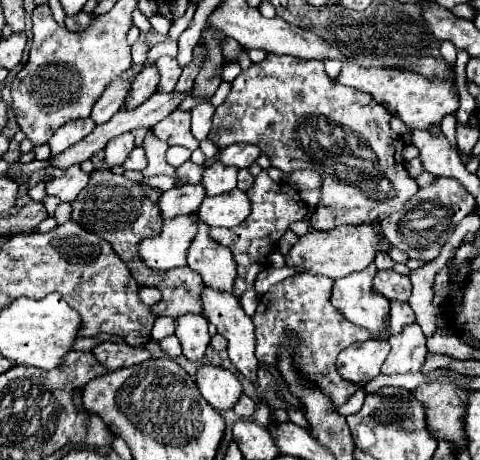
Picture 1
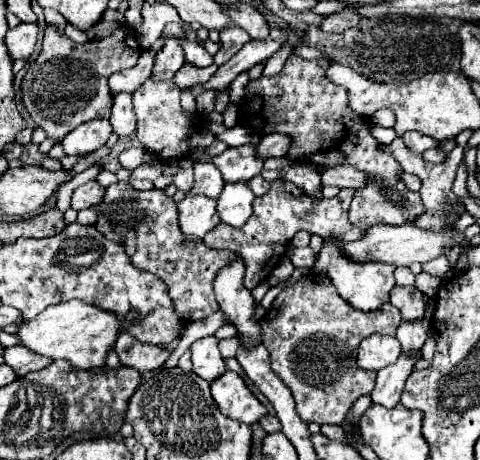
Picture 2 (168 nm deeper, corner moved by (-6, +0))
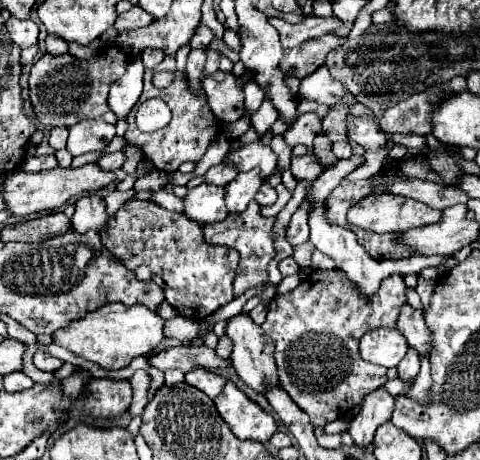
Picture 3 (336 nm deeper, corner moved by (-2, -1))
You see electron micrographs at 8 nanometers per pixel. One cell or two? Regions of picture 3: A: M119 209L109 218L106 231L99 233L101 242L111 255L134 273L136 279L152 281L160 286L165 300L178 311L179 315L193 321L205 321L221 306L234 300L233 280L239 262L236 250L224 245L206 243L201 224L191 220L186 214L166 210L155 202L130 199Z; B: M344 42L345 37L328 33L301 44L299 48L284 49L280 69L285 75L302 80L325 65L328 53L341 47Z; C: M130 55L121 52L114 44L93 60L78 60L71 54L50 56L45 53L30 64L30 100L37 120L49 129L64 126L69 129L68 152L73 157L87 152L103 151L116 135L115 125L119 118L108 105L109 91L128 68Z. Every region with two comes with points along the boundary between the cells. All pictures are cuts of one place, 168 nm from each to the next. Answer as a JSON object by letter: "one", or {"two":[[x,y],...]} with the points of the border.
{"A":"one","B":"one","C":{"two":[[113,124],[96,118],[84,118],[76,121],[69,129]]}}

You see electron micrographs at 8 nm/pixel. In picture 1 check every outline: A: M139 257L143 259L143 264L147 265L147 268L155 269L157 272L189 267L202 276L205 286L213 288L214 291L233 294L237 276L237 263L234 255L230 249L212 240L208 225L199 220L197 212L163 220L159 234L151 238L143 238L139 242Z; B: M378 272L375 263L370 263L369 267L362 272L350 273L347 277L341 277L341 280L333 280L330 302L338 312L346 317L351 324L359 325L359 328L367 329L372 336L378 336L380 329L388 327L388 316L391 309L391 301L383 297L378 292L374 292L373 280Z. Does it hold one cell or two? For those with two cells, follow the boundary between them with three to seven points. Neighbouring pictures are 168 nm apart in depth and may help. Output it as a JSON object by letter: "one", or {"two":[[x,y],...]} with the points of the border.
{"A":{"two":[[199,220],[196,232],[190,241],[186,253],[187,266]]},"B":"one"}

